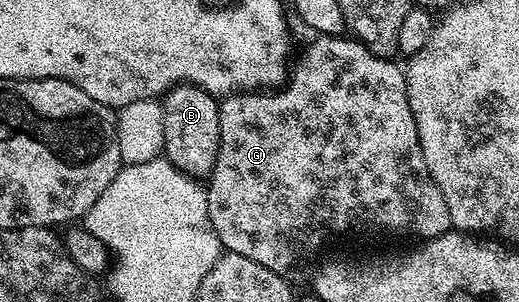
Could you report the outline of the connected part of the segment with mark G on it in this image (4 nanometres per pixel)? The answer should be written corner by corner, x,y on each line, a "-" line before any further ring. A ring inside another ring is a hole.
318,35
302,51
302,56
295,58
292,63
292,70
289,72
285,84
277,89
266,89
261,93
235,93
225,96
218,104
220,113
220,153
216,153
216,165
208,182
205,184
206,200
208,201
208,221
212,229
218,234
218,240
222,242
223,248
232,253
240,253
240,257
248,257
248,261
256,261
256,265
264,265
268,269
279,273
287,273
297,265
301,259
306,259
329,235
346,235
349,231
387,231
390,235
415,235
415,240
425,241
435,239
443,235
445,231
451,230
452,224
448,213
448,201
444,201
444,193
432,181
432,173
428,173
428,165
424,165
424,153
420,149
420,137
416,133
416,121
412,117
412,105
408,105
408,89
406,88
406,72
401,66
397,67
394,59
385,59
376,53
372,53
363,43
353,37
339,37
337,35

